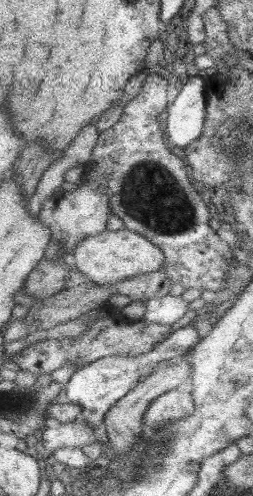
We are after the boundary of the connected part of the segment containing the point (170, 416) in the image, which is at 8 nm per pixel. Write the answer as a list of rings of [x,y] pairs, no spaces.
[[[171,389],[156,397],[144,411],[143,423],[151,428],[158,428],[170,420],[178,420],[192,414],[191,392]]]

